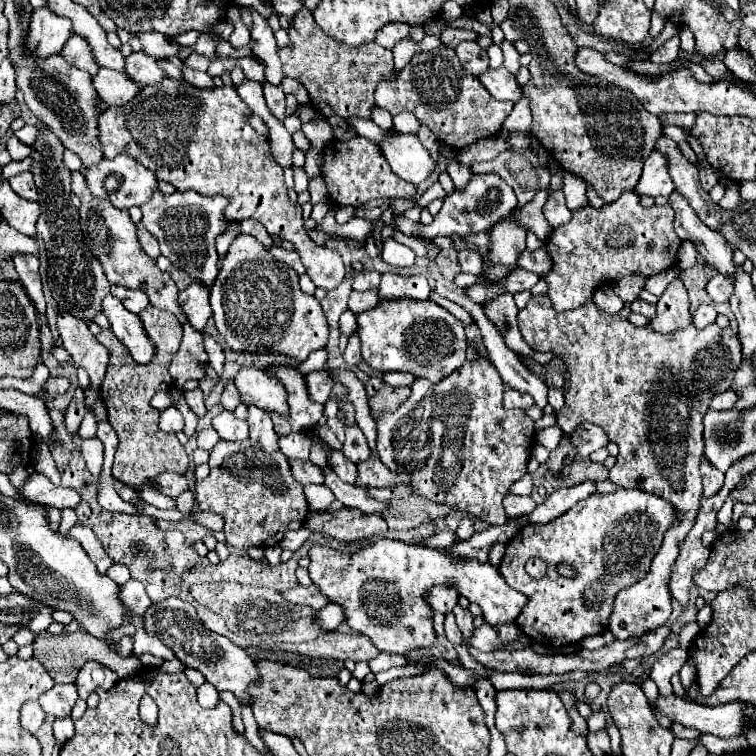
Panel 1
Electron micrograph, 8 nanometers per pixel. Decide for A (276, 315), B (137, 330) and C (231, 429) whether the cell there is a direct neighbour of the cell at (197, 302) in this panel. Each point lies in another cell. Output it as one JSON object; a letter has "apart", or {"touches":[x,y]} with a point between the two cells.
{"A":{"touches":[210,303]},"B":"apart","C":"apart"}

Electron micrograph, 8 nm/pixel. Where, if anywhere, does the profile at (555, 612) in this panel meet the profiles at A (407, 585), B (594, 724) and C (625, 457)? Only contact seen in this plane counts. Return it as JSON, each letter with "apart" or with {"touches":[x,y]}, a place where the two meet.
{"A":{"touches":[516,590]},"B":"apart","C":{"touches":[658,549]}}

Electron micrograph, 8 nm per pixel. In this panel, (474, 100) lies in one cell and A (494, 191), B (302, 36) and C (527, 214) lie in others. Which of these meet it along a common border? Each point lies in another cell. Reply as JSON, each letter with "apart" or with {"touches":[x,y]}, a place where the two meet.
{"A":"apart","B":{"touches":[379,83]},"C":"apart"}

